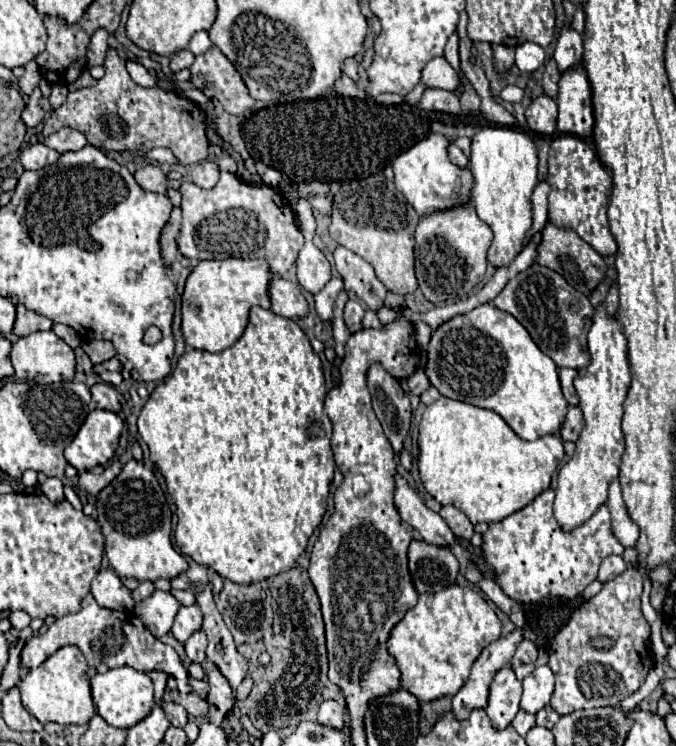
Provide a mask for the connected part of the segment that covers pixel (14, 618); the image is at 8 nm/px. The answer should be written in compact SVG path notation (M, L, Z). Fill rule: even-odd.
M17 610L17 612L11 612L9 620L11 620L13 628L17 628L17 630L23 630L25 626L29 626L29 622L31 622L31 616L29 616L27 612L23 612L23 610Z

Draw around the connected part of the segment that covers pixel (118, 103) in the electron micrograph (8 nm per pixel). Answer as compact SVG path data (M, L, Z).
M113 48L105 54L105 76L93 88L69 92L65 104L53 110L51 120L55 130L69 126L81 132L87 142L99 150L147 152L155 146L165 146L173 150L179 164L195 164L207 158L209 140L201 108L177 92L135 84L125 68L125 60Z

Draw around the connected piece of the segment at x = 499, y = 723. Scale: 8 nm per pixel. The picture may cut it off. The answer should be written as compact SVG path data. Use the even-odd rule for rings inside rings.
M505 666L493 678L489 704L485 710L495 730L503 730L513 722L515 714L519 712L519 700L521 700L521 682L513 674L513 670Z

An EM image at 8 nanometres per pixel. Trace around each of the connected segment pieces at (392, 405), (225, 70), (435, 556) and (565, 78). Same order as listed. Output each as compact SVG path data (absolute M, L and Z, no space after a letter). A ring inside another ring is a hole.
M373 364L367 374L369 392L373 398L373 410L391 442L395 454L401 454L403 442L411 428L411 404L403 388L391 378L381 364Z
M219 48L197 56L189 70L191 82L205 96L217 98L229 114L243 114L255 104L241 74Z
M413 540L409 546L409 572L419 594L441 592L455 584L459 562L447 548Z
M583 66L563 72L559 80L557 98L557 130L563 134L573 134L587 138L593 134L593 106L591 106L591 86Z

